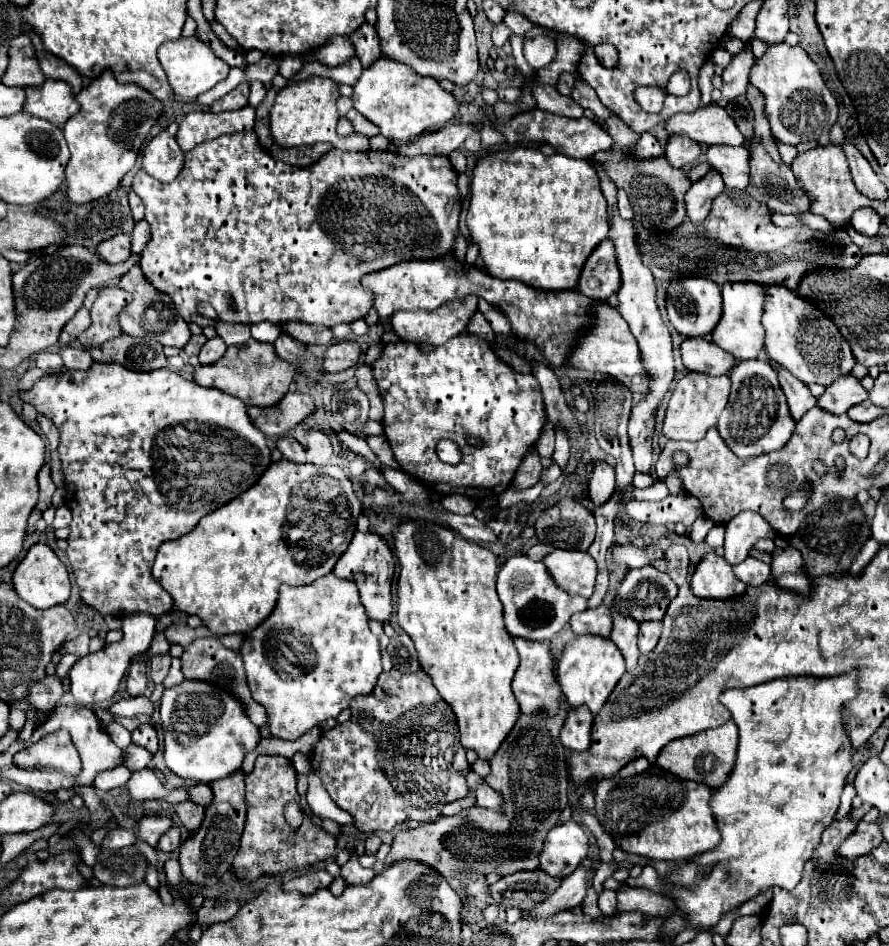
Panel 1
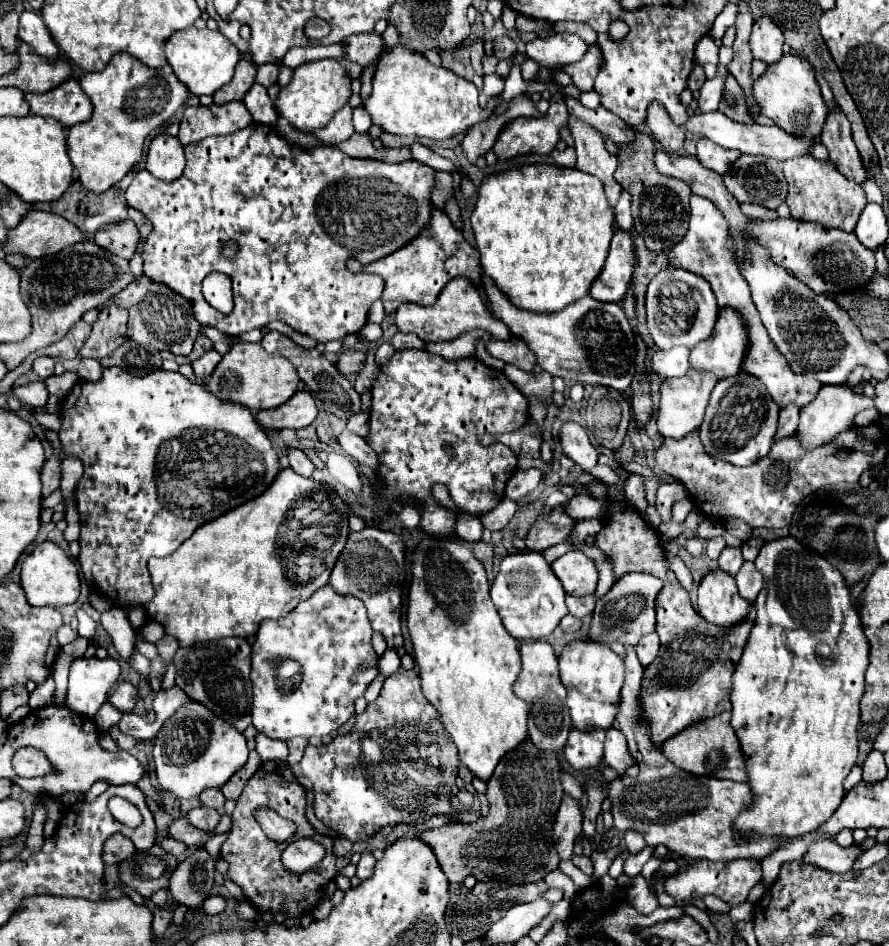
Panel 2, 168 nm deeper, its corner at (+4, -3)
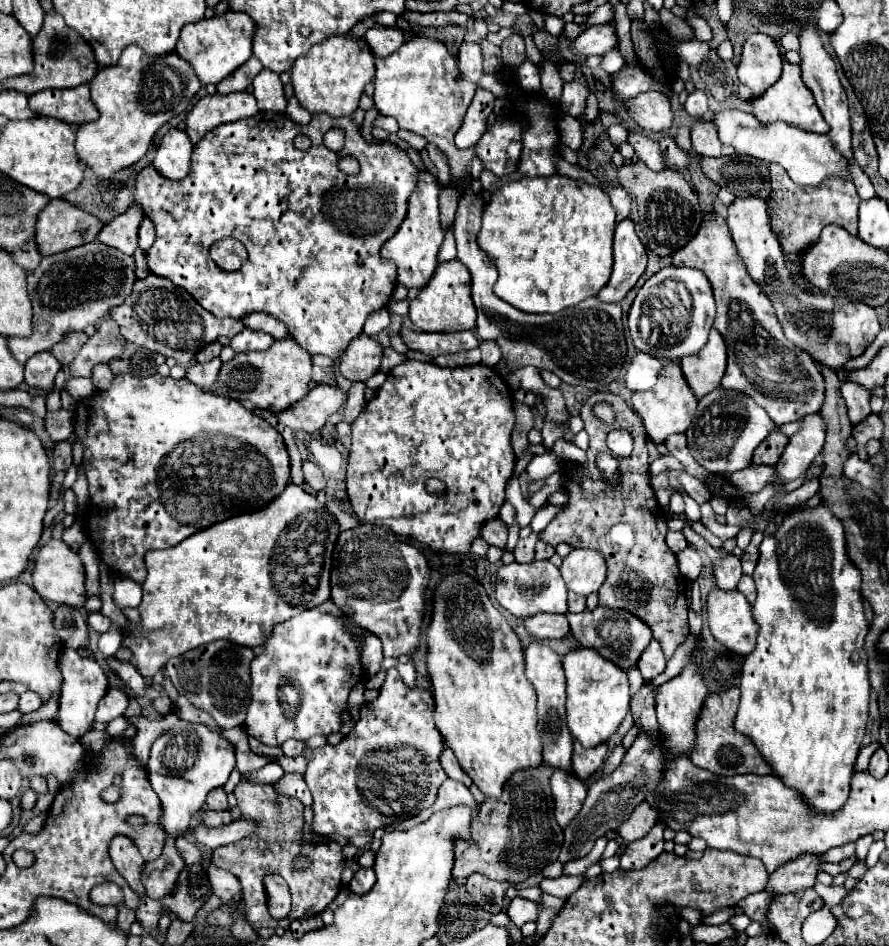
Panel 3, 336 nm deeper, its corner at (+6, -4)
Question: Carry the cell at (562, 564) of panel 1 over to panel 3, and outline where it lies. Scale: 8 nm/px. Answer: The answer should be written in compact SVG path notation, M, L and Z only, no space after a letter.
M575 548L561 564L561 576L569 590L589 596L591 592L599 592L607 576L607 564L601 552Z

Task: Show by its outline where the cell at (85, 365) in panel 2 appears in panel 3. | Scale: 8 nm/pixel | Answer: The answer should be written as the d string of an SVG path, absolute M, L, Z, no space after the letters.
M97 364L95 368L93 368L93 384L95 384L95 388L97 390L105 390L105 388L109 388L109 384L111 384L111 380L113 380L113 372L111 372L111 368L109 368L109 364Z

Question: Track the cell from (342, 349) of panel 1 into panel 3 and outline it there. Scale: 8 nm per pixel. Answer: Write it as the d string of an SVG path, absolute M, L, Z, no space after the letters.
M361 334L349 344L345 356L341 358L339 370L351 382L365 382L375 372L379 372L381 358L383 358L383 346L371 336Z

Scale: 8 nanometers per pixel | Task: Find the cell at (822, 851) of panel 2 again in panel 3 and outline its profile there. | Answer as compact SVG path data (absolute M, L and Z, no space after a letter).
M803 854L801 858L779 866L767 882L767 892L769 894L791 894L797 890L807 890L815 884L815 874L817 874L817 864L819 858L815 854Z

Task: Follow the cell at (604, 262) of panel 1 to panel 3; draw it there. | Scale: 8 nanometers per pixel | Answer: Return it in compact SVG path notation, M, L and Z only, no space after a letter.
M625 218L615 230L615 264L607 286L597 294L603 302L621 302L647 268L647 250L635 234L633 220Z

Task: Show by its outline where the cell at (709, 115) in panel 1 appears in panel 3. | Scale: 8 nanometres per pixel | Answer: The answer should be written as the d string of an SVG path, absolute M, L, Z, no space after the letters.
M741 110L719 112L715 116L715 122L719 128L719 140L723 144L733 146L737 154L747 154L753 158L761 158L765 162L781 164L795 184L819 186L821 182L825 182L829 178L851 180L849 160L845 160L845 156L841 156L841 152L837 152L833 148L833 142L829 140L827 134L805 132L801 128L793 128L783 122L763 124L753 114L747 114Z

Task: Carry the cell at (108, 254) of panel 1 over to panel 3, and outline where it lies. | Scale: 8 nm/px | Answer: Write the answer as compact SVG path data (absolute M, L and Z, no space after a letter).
M133 204L127 212L107 222L97 238L107 246L113 246L125 254L133 254L137 250L137 232L143 218L145 214L141 212L141 206Z

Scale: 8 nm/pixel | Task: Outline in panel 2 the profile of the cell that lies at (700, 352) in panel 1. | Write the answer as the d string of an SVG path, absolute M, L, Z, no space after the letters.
M673 347L671 351L657 351L653 357L653 369L663 377L683 377L691 369L689 349Z

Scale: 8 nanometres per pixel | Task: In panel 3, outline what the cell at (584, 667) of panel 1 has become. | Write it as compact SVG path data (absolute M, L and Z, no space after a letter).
M581 648L567 652L563 658L563 668L567 676L567 726L575 740L579 740L585 748L595 748L607 742L617 728L621 726L623 718L629 712L629 682L627 674L597 656L591 648Z

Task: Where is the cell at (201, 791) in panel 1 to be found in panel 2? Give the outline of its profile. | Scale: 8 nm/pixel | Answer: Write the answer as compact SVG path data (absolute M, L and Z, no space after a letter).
M207 789L207 791L203 791L203 795L199 795L199 801L203 805L211 807L211 809L217 809L217 811L223 809L223 805L225 805L225 797L223 797L223 793L219 789Z

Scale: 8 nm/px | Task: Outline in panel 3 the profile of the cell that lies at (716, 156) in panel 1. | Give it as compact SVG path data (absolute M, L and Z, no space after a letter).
M697 120L691 126L691 146L697 154L703 156L731 156L735 150L721 144L719 136L717 136L717 126L713 124L713 120Z

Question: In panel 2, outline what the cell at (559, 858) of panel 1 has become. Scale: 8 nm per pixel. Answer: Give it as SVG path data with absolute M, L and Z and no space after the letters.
M565 795L559 807L559 813L555 817L555 827L553 827L555 849L557 849L559 859L563 861L573 857L575 839L581 835L581 819L583 819L581 805Z

